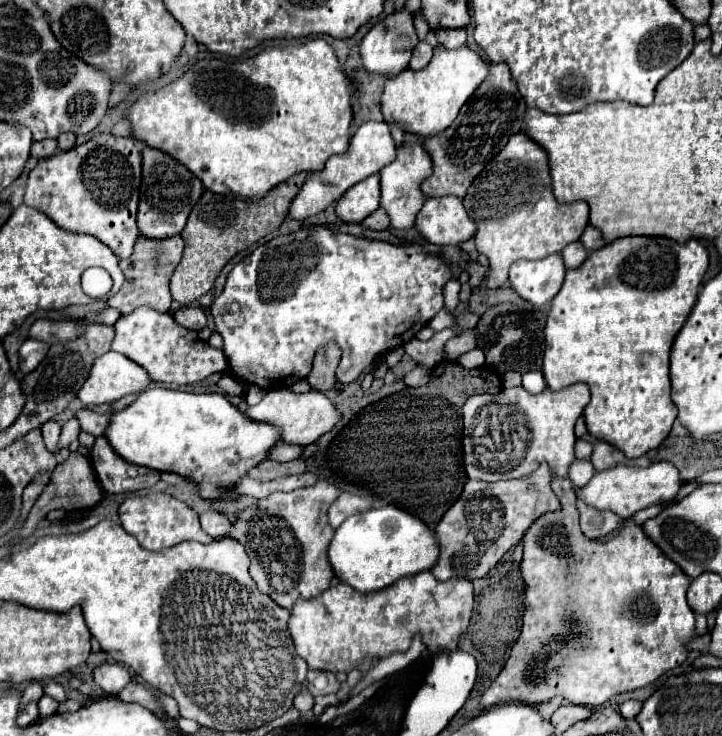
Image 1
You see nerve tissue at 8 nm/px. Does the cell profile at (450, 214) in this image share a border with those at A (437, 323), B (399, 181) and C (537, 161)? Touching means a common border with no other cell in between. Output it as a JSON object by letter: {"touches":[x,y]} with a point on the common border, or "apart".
{"A":"apart","B":{"touches":[419,211]},"C":{"touches":[469,217]}}

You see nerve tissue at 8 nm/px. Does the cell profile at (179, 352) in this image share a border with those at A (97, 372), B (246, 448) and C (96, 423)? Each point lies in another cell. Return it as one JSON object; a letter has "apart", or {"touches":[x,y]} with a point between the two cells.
{"A":{"touches":[134,362]},"B":{"touches":[171,386]},"C":"apart"}

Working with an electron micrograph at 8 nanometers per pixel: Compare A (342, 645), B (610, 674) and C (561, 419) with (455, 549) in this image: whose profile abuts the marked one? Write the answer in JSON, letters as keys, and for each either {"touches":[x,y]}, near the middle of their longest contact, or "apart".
{"A":{"touches":[449,578]},"B":{"touches":[546,512]},"C":{"touches":[517,477]}}

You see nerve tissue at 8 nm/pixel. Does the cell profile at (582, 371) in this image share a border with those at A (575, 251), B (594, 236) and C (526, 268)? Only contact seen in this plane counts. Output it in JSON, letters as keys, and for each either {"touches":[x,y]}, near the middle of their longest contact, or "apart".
{"A":{"touches":[580,264]},"B":{"touches":[598,248]},"C":{"touches":[559,289]}}

